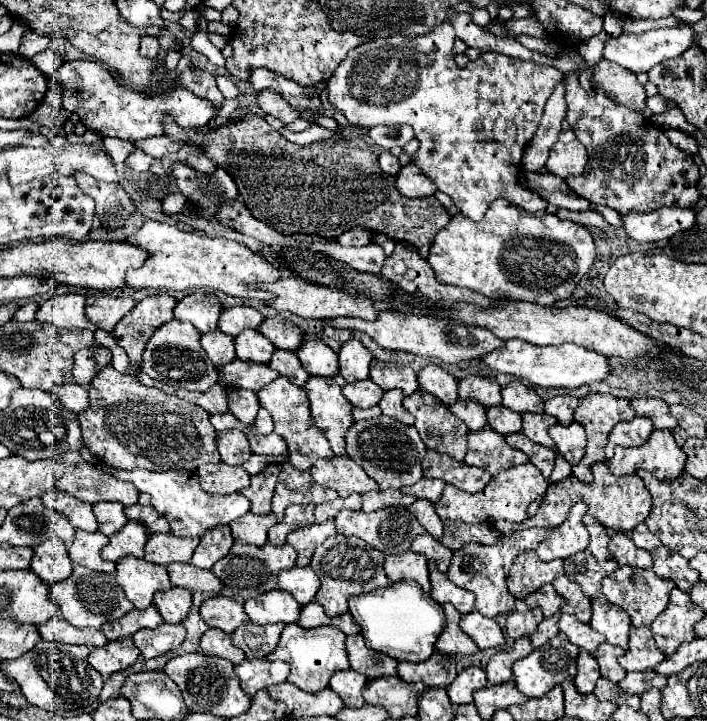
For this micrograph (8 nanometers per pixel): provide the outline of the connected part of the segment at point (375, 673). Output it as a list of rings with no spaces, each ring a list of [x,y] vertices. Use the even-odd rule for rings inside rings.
[[[360,634],[346,638],[346,650],[348,650],[350,668],[364,674],[370,680],[396,674],[398,660],[392,660],[390,656],[384,656],[372,648],[368,648]]]

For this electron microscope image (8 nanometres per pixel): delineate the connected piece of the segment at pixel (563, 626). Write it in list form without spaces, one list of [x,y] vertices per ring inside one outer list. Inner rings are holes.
[[[562,614],[558,628],[560,628],[562,634],[568,636],[568,640],[572,644],[576,644],[580,650],[586,650],[590,654],[604,642],[604,636],[600,632],[590,628],[590,624],[582,624],[572,614]]]

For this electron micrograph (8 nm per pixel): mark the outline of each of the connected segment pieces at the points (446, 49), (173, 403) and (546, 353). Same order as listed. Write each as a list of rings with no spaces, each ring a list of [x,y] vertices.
[[[448,22],[412,40],[404,36],[370,40],[350,50],[346,60],[332,72],[332,78],[328,80],[328,100],[354,126],[374,128],[382,124],[410,124],[420,144],[410,156],[410,162],[416,164],[438,190],[448,194],[470,220],[482,220],[488,206],[498,198],[510,200],[528,212],[546,210],[548,202],[536,192],[522,188],[518,174],[522,152],[538,128],[552,88],[562,80],[562,72],[552,66],[524,62],[498,52],[486,52],[466,68],[458,68],[452,54],[452,42],[454,28]]]
[[[112,366],[102,368],[94,380],[90,382],[90,406],[88,410],[78,414],[82,426],[84,444],[96,456],[98,462],[118,468],[118,470],[172,470],[172,468],[188,468],[196,470],[206,462],[220,462],[220,454],[216,452],[216,430],[208,420],[208,412],[200,406],[186,402],[178,396],[166,394],[156,388],[146,388],[136,378],[116,372]]]
[[[512,338],[504,342],[504,348],[496,348],[496,352],[488,352],[488,356],[480,358],[490,370],[512,374],[516,378],[526,378],[530,384],[540,388],[578,388],[582,384],[600,382],[608,376],[610,366],[604,356],[598,352],[584,350],[576,344],[560,344],[560,346],[532,346],[520,338]]]

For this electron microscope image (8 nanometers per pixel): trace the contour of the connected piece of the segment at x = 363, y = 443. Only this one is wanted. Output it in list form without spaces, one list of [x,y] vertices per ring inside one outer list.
[[[378,416],[352,424],[346,434],[346,454],[366,470],[366,474],[380,486],[380,490],[400,490],[422,478],[420,462],[426,454],[426,444],[414,426],[406,426],[388,416]]]

